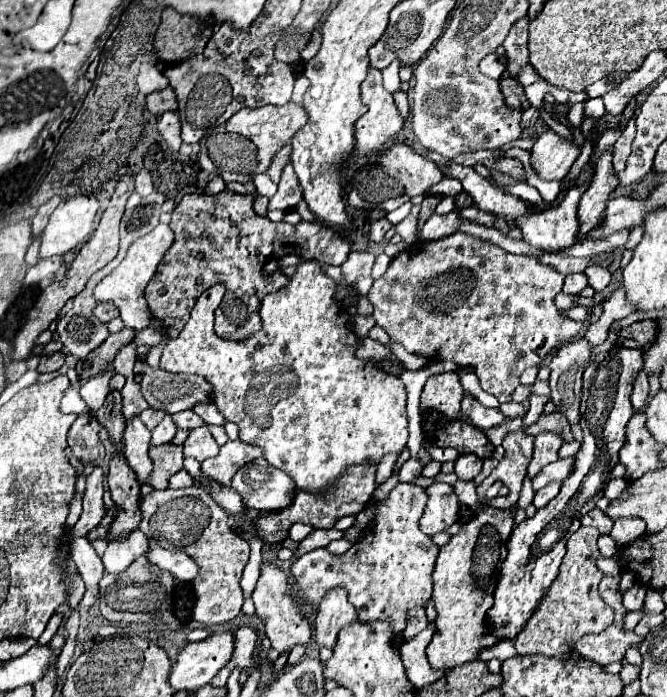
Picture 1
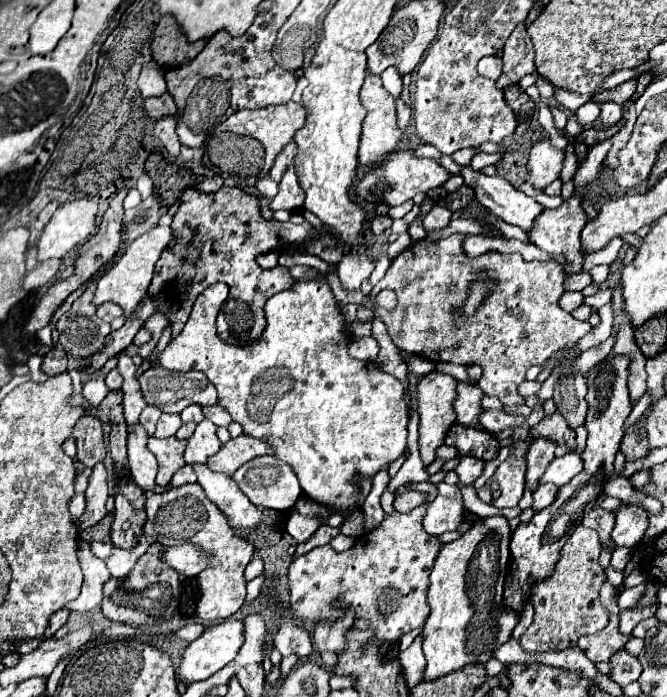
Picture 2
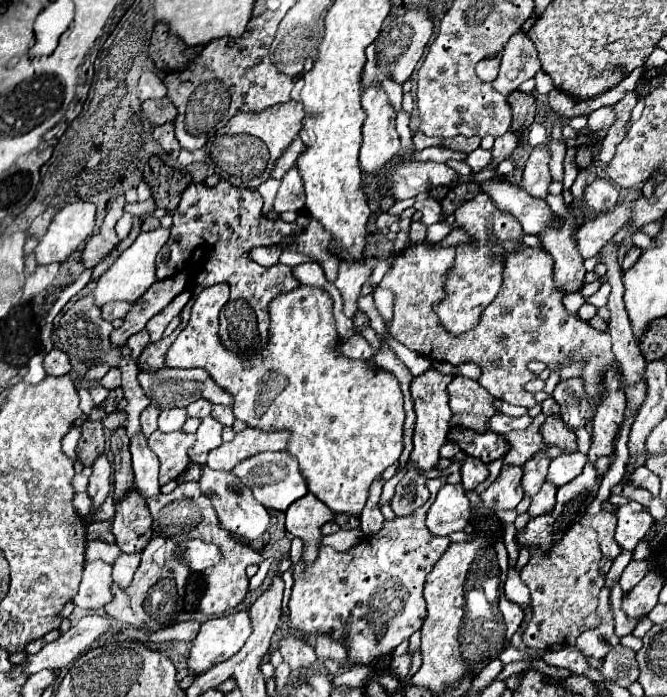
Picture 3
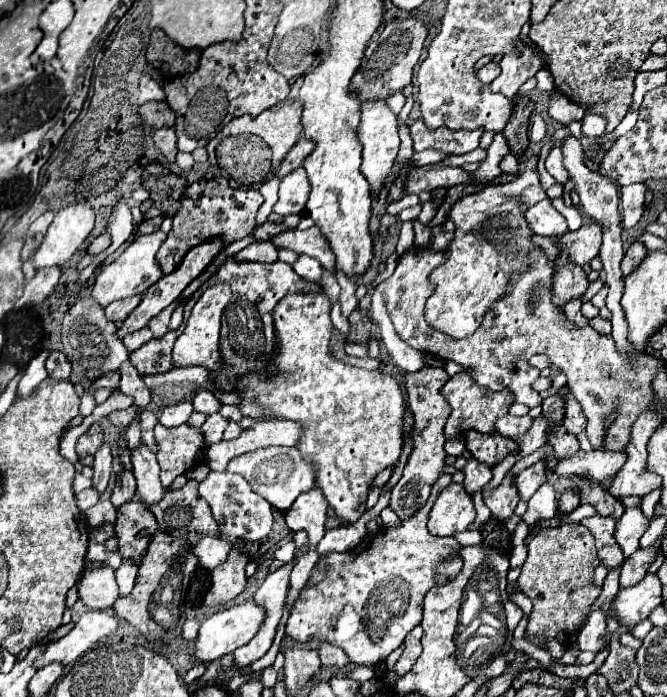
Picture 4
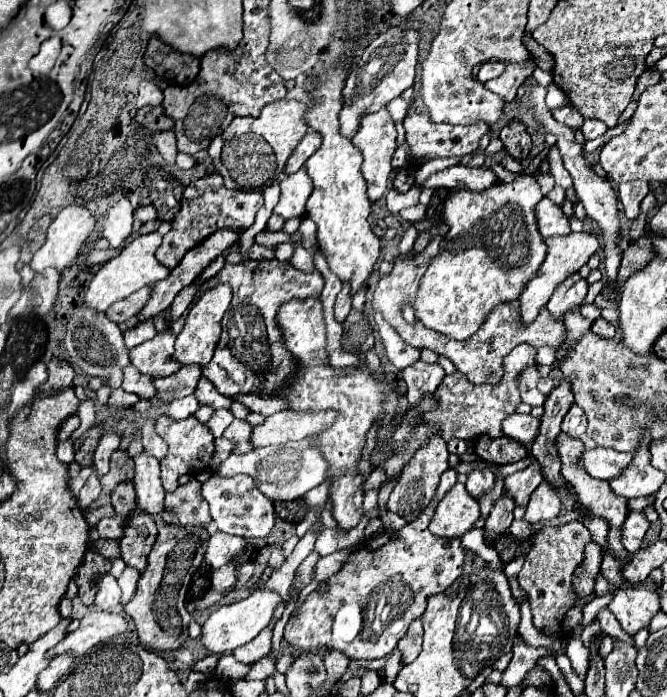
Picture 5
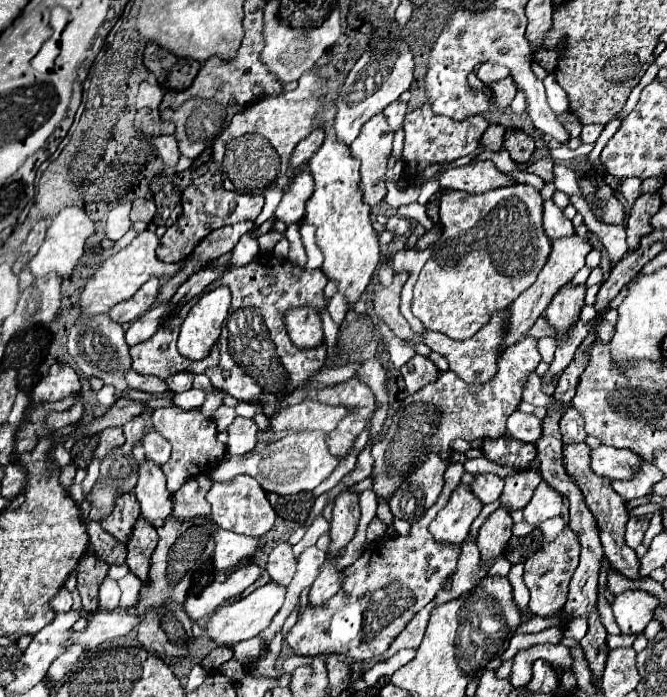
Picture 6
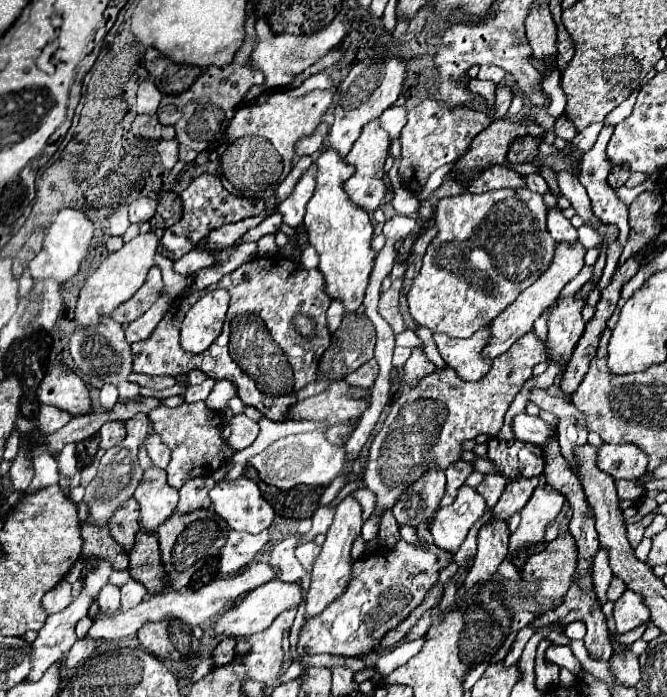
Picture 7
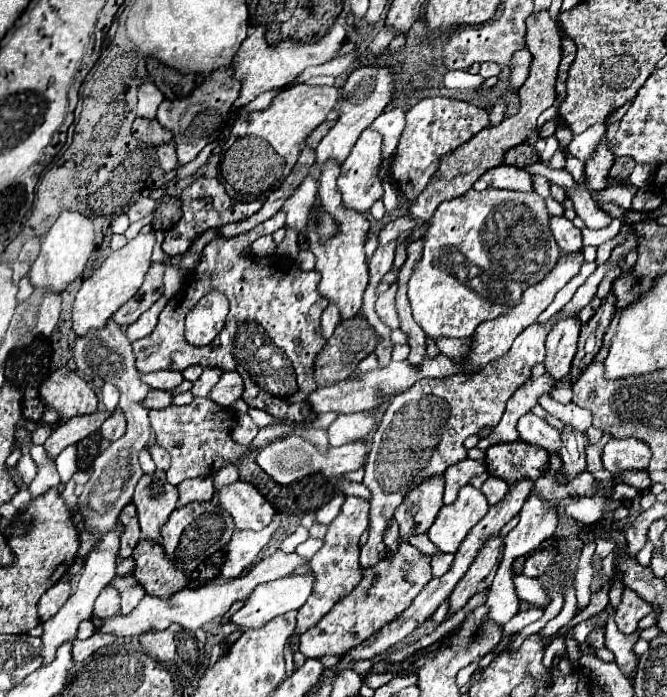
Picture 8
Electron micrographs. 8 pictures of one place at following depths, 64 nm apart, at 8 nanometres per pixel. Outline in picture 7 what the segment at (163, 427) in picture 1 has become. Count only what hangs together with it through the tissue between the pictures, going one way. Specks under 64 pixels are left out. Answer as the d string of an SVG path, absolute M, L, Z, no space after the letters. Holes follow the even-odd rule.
M206 376L206 380L204 380L202 384L188 386L188 388L186 388L186 392L184 392L184 398L186 398L186 402L198 402L198 400L206 400L214 384L216 384L216 382L214 382L214 378Z

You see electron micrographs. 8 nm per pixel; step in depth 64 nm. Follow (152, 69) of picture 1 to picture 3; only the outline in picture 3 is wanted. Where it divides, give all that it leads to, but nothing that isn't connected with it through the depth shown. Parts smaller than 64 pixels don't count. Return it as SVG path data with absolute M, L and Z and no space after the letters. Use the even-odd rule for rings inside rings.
M144 72L140 76L140 84L138 86L140 86L140 102L156 100L156 98L166 96L166 86L154 72Z

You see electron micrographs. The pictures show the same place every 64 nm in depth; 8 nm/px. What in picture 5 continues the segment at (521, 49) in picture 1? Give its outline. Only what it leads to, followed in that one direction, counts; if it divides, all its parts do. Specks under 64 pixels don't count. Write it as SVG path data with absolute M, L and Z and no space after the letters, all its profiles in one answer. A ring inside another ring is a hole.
M530 58L528 62L524 64L506 64L506 70L500 78L494 78L494 80L488 80L484 82L484 86L492 92L496 92L498 96L504 98L504 102L512 102L514 96L516 96L516 90L522 86L524 78L528 78L534 70L534 60Z

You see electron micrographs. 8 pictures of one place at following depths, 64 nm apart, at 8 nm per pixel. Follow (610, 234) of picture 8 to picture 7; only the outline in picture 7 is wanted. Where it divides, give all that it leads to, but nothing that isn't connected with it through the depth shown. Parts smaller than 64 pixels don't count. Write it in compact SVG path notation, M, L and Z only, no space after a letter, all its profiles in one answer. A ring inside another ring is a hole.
M584 224L584 226L578 228L578 240L580 240L580 244L582 244L584 248L594 248L594 246L600 246L604 238L602 238L602 234L600 234L598 230L588 228L588 226Z

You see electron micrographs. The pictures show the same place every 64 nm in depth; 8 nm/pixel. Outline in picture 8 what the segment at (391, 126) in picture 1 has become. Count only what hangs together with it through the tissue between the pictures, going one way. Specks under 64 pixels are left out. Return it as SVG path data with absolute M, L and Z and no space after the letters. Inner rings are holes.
M366 128L358 142L354 144L350 156L344 160L342 164L342 174L338 178L338 190L342 194L342 202L348 210L356 210L356 212L366 212L370 210L370 206L382 196L382 182L378 178L378 170L380 170L380 148L382 148L382 138L378 132Z

